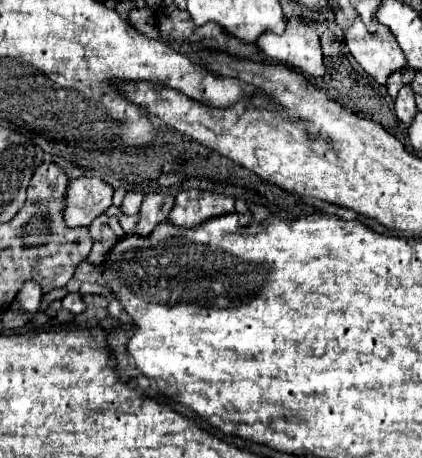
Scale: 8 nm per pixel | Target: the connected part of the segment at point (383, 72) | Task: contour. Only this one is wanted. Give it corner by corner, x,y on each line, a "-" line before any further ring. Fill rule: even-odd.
356,17
354,23
346,29
344,37
352,57
380,85
386,83
392,71
406,67
404,53
392,31
380,23
376,23
376,33
370,33
366,25

